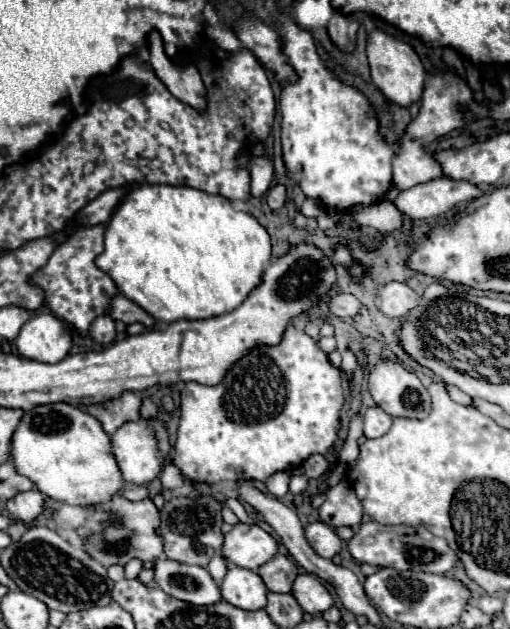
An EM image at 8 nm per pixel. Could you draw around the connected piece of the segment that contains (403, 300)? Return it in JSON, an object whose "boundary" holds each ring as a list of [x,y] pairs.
{"boundary":[[[398,281],[386,283],[378,293],[378,307],[388,317],[404,317],[406,313],[410,313],[410,309],[414,309],[414,305],[418,305],[418,301],[420,297],[416,295],[416,291]]]}

